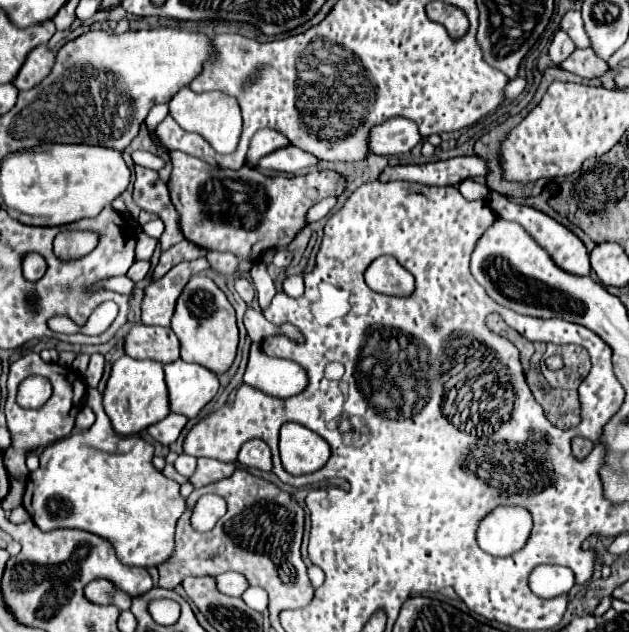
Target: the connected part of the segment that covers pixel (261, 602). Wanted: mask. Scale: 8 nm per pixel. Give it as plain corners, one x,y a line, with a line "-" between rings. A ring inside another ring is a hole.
249,587
249,589
241,595
241,599
243,599
251,609
255,609
255,611
259,611
259,613
263,613
263,611
267,609
267,593
265,593
261,587

